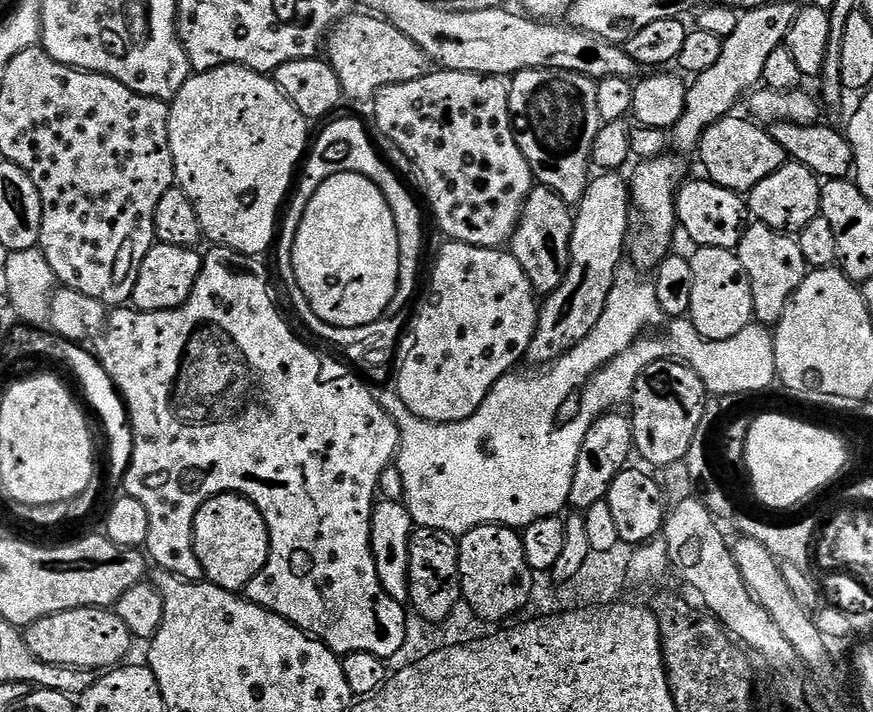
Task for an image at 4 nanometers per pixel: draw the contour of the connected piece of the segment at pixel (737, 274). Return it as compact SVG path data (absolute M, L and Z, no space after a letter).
M697 247L696 253L691 253L692 270L694 272L694 291L690 298L690 319L692 325L707 340L725 340L734 338L738 330L746 330L748 324L753 323L754 298L752 297L752 283L737 258L735 251L730 248L702 248Z

